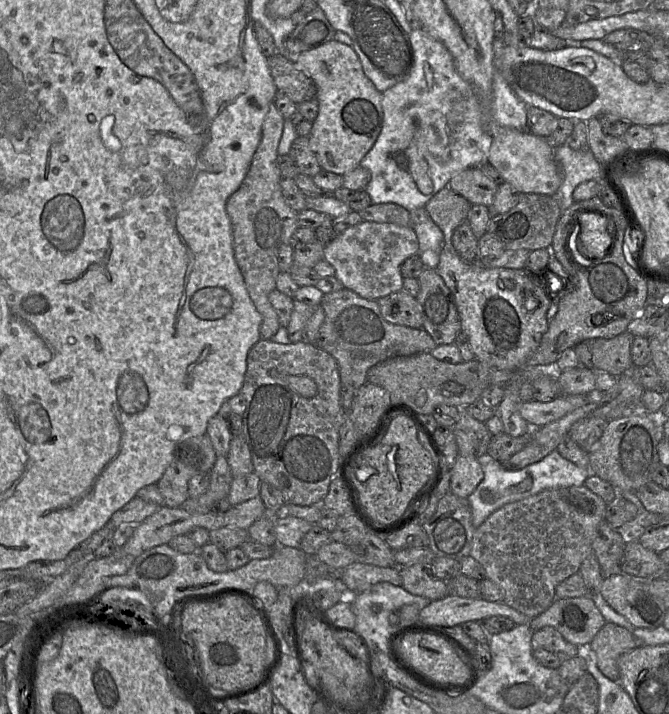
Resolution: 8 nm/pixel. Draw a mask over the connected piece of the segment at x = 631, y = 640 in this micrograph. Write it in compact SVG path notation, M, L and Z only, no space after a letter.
M606 622L590 642L589 647L596 654L599 670L610 680L618 681L619 657L640 645L641 642L632 632L617 624Z

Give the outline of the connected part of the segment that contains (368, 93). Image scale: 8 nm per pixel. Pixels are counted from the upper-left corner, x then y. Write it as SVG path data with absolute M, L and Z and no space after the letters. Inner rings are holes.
M336 40L303 51L293 59L314 81L318 115L312 121L309 145L322 169L344 174L360 166L362 158L377 140L383 124L382 93L365 75L352 45Z

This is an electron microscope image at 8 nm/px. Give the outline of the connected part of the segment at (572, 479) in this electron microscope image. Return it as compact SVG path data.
M554 450L540 461L530 464L521 470L508 471L501 462L485 458L482 462L484 478L473 493L467 498L472 512L472 523L477 529L493 512L502 506L548 489L582 486L591 474L589 469L581 468L565 459L558 450Z

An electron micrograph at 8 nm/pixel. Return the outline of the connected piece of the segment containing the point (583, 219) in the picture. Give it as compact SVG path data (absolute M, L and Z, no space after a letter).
M585 211L578 214L572 226L577 227L578 245L575 245L575 252L578 255L584 255L589 260L606 256L615 237L615 224L610 218L600 212Z

